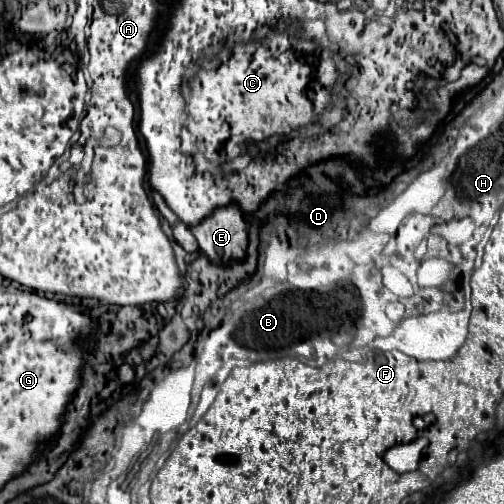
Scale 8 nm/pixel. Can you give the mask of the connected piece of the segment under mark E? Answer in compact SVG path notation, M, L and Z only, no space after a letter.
M236 202L212 210L210 216L196 226L188 226L188 230L198 240L200 250L216 262L242 260L246 254L246 226Z

